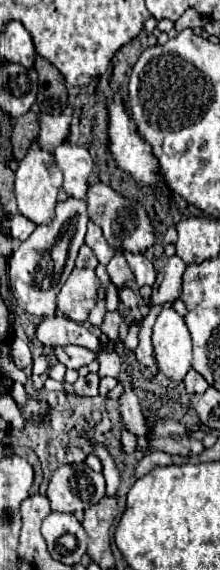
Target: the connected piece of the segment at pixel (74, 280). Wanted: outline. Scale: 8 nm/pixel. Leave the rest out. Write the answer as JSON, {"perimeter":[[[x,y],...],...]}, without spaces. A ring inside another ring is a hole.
{"perimeter":[[[74,269],[58,293],[58,313],[84,323],[88,313],[96,307],[100,281],[92,269]]]}

